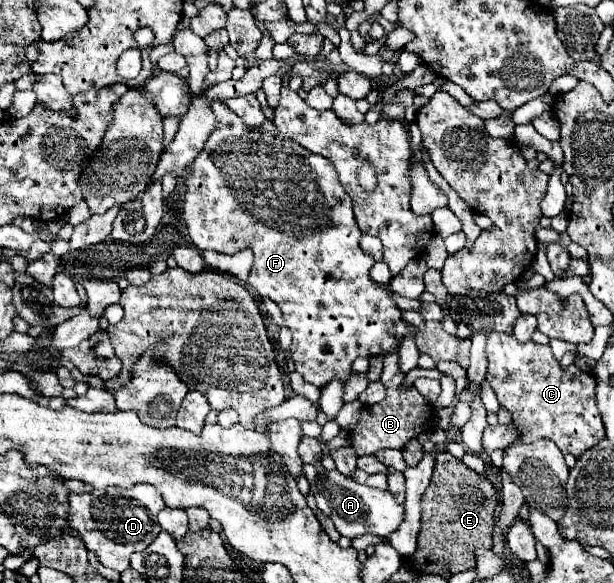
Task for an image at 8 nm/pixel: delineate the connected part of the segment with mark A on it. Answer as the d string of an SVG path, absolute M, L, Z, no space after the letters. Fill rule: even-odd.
M338 470L320 472L318 482L310 486L310 492L316 496L318 508L332 518L336 530L352 540L364 534L390 536L404 522L404 506L396 502L392 492L356 484L352 478L342 476Z

